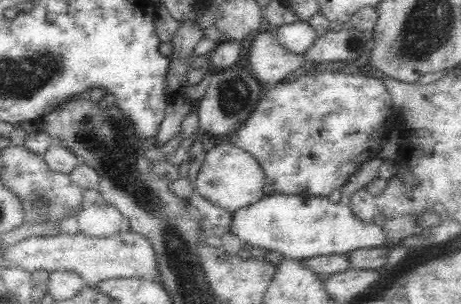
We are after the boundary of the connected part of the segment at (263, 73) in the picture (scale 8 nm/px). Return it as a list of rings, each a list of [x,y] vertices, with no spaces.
[[[272,29],[258,33],[248,59],[250,71],[266,86],[282,82],[299,71],[308,60],[305,54],[294,53],[280,45],[277,32]]]

